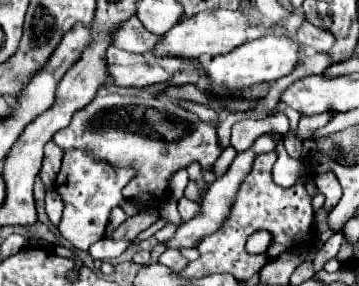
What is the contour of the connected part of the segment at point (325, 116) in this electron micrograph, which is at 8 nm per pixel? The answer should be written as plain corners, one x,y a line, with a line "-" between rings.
322,113
322,115
310,115
310,117
302,115
300,123
298,123
298,135
300,135
300,139
310,139
310,135
316,129
324,127
332,117
334,117
334,113

